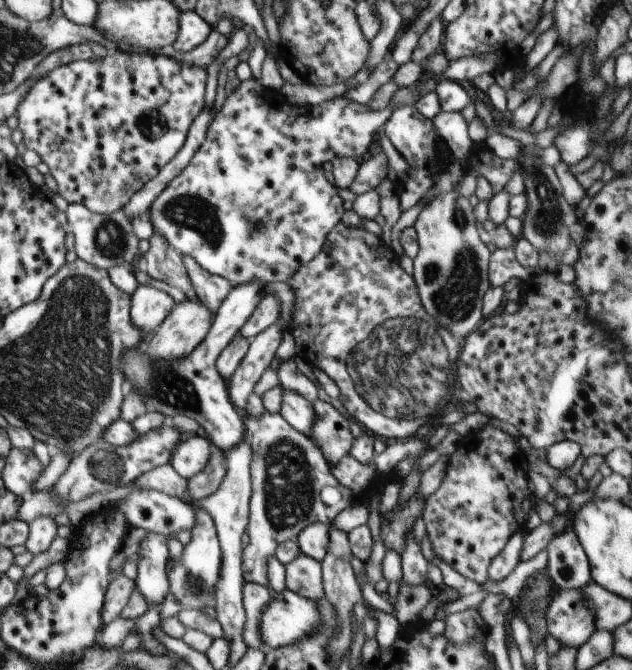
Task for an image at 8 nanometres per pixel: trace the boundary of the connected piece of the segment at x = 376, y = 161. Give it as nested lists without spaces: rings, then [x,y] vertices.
[[[381,151],[372,158],[363,159],[354,182],[349,188],[357,195],[364,194],[369,190],[376,190],[377,186],[385,181],[391,180],[391,173],[388,170],[388,157]]]

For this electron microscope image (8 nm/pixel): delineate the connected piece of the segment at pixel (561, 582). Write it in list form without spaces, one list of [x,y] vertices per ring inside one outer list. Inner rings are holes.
[[[572,526],[547,544],[546,574],[560,591],[583,589],[592,580],[586,551]]]

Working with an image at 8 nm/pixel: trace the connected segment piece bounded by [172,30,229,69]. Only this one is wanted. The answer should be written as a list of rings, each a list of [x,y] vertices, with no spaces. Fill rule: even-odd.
[[[213,30],[202,44],[185,53],[175,51],[172,58],[182,65],[194,65],[206,69],[207,66],[210,66],[216,60],[216,57],[224,48],[226,48],[228,41],[229,38],[224,34]]]

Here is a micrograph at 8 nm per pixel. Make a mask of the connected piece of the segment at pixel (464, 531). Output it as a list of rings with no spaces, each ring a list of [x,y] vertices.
[[[488,423],[474,432],[472,439],[472,448],[462,444],[462,452],[455,451],[451,456],[446,476],[440,487],[427,498],[422,517],[436,556],[462,576],[483,585],[489,579],[492,559],[498,556],[515,532],[524,530],[528,514],[536,508],[538,498],[529,487],[528,460],[512,436]]]

